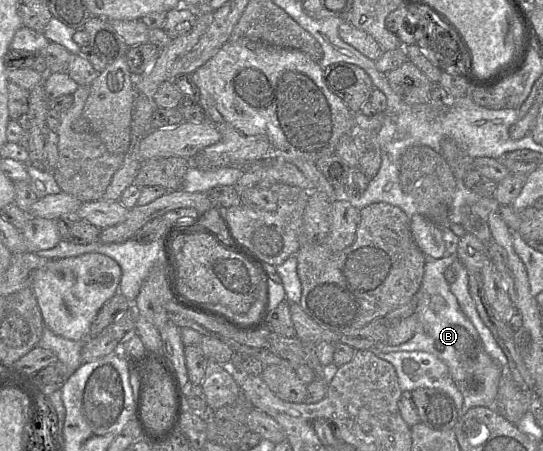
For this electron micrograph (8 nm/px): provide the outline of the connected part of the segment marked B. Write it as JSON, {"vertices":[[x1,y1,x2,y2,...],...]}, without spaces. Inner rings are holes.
{"vertices":[[445,255,441,259,426,257,422,283,413,301,415,304,416,329,413,337,399,345,377,344,381,352,424,351,446,364,449,374,462,392,463,406,458,418,470,408,484,406,496,409,496,396,502,375,499,366,485,351,481,337,472,322,462,312,457,298,450,291,450,285,444,278,444,271,450,267,457,255]]}

